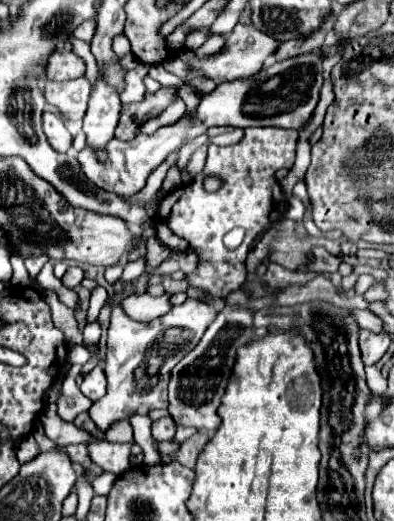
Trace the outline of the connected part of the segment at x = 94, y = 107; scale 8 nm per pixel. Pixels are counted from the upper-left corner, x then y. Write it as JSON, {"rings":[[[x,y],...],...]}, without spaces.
{"rings":[[[98,78],[96,88],[90,94],[82,130],[86,134],[86,144],[96,152],[100,162],[108,158],[106,144],[114,138],[114,128],[120,118],[120,106],[122,102],[116,90]]]}

